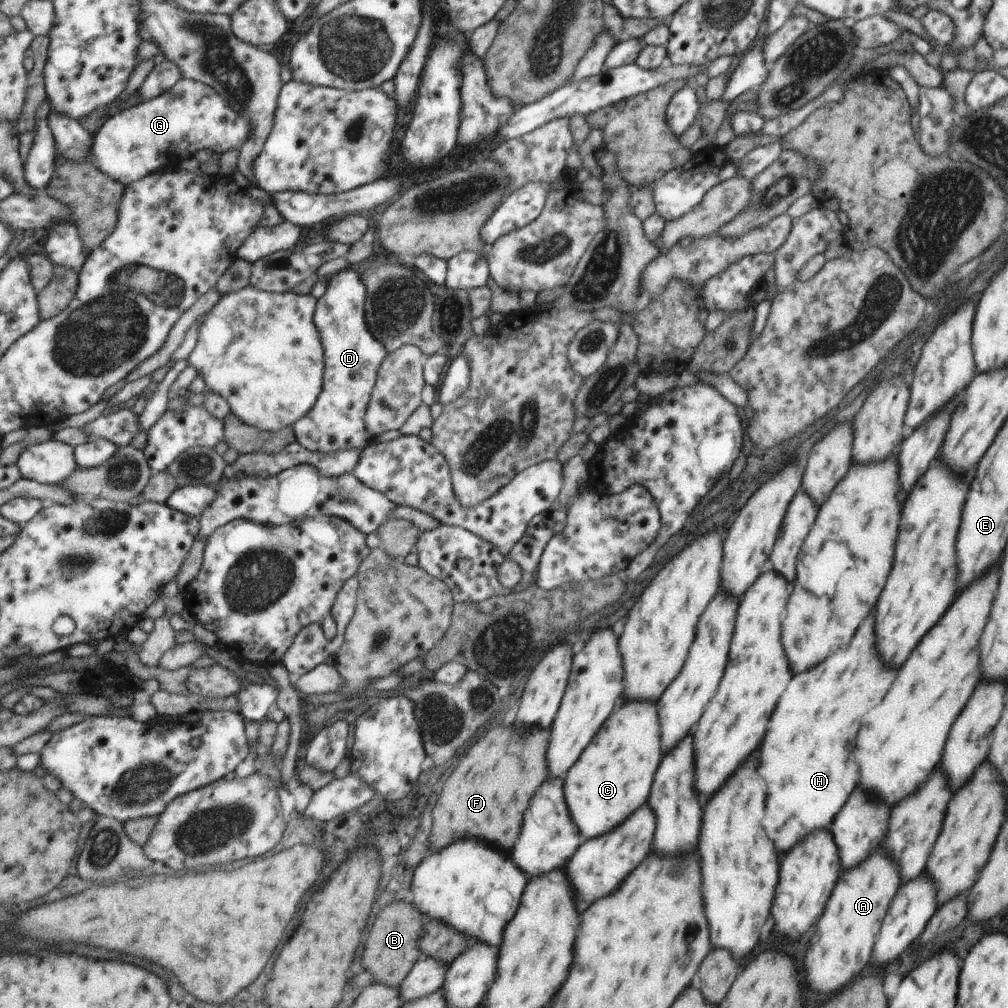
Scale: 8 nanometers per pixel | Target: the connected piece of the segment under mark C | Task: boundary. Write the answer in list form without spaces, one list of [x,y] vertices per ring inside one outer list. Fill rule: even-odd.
[[[626,702],[612,720],[604,724],[604,732],[596,736],[596,744],[580,757],[580,764],[564,776],[568,780],[568,802],[576,812],[576,824],[586,838],[596,838],[616,828],[650,796],[654,772],[662,758],[658,708],[654,702]]]

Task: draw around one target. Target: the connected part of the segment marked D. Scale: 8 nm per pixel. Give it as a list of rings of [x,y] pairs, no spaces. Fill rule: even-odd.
[[[348,268],[329,281],[326,296],[319,298],[315,321],[327,351],[326,382],[319,402],[302,420],[293,425],[297,440],[308,450],[335,453],[364,449],[369,442],[366,427],[367,406],[377,372],[388,355],[386,345],[368,328],[365,319],[367,287],[358,270]]]

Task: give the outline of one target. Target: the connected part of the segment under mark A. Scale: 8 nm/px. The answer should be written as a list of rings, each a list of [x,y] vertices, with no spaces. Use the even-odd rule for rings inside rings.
[[[882,848],[854,870],[844,870],[840,884],[836,884],[836,892],[832,892],[832,900],[828,900],[828,908],[824,908],[824,916],[820,916],[820,924],[816,924],[804,958],[808,982],[816,992],[834,994],[866,968],[882,918],[888,912],[888,904],[892,902],[898,884],[900,866],[884,854]]]

